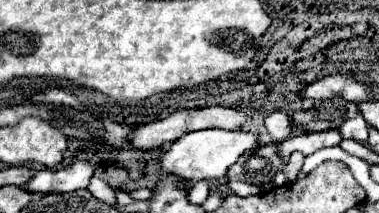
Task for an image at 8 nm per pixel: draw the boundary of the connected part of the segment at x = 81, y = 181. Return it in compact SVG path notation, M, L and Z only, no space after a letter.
M76 161L70 167L62 169L42 169L38 171L30 183L26 183L26 189L30 193L64 193L64 191L76 191L86 189L92 175L94 165L90 161Z

